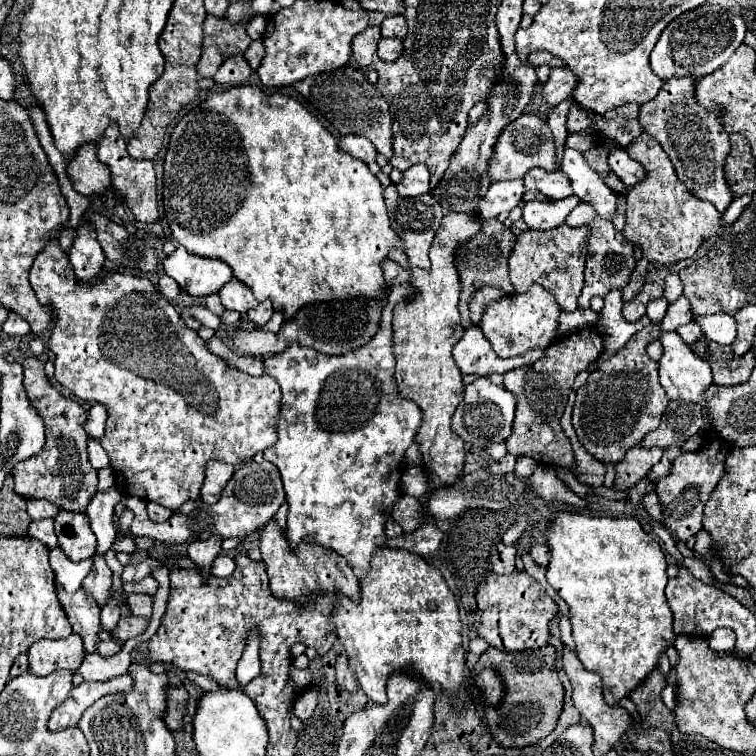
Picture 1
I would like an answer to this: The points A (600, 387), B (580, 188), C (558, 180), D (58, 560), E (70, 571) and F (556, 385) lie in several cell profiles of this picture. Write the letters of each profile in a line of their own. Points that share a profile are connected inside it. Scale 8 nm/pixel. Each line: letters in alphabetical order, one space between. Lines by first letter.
A
B
C
D E
F

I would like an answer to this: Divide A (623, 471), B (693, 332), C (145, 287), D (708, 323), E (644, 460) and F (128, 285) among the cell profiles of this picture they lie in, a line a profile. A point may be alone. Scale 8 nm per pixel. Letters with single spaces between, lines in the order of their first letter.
A E
B
C F
D

